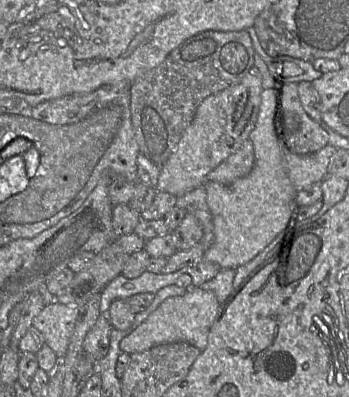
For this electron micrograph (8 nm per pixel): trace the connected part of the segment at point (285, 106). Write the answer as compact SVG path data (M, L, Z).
M298 83L283 84L278 90L274 127L278 140L296 155L311 155L329 144L328 133L304 110L298 95Z

